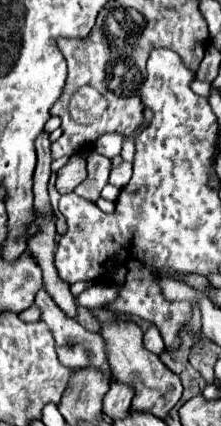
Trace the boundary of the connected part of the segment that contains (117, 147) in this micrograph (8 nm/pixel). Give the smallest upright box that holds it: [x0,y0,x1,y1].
[92,134,124,156]

